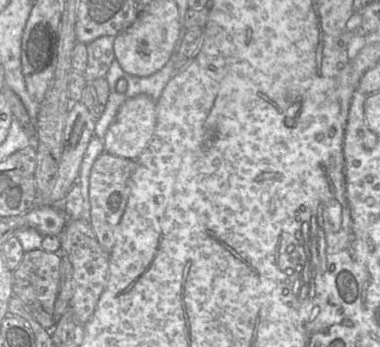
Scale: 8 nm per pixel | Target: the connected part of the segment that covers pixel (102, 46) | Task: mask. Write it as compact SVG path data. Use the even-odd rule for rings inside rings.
M101 36L87 46L88 62L84 71L87 82L107 75L112 61L115 59L113 36Z

